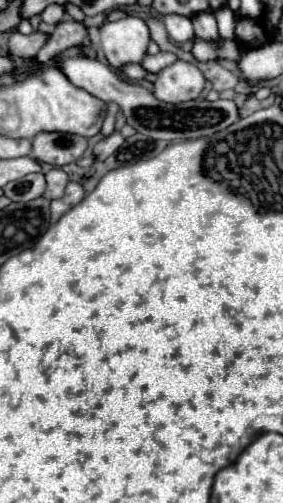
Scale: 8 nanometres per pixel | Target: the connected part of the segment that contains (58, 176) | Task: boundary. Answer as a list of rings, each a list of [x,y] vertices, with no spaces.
[[[52,168],[46,172],[46,182],[48,182],[48,188],[44,192],[44,198],[48,198],[48,200],[60,198],[64,194],[66,184],[68,184],[68,174],[60,168]]]

